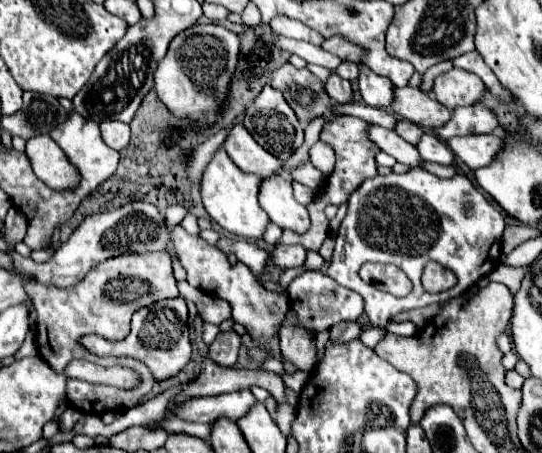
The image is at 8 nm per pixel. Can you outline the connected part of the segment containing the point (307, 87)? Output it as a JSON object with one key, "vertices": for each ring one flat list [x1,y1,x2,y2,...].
{"vertices":[[289,63,273,71,271,85,275,89,281,89,283,97,301,123,323,117,333,103,331,97,323,91,323,83,313,73,309,73,307,69,295,69]]}

